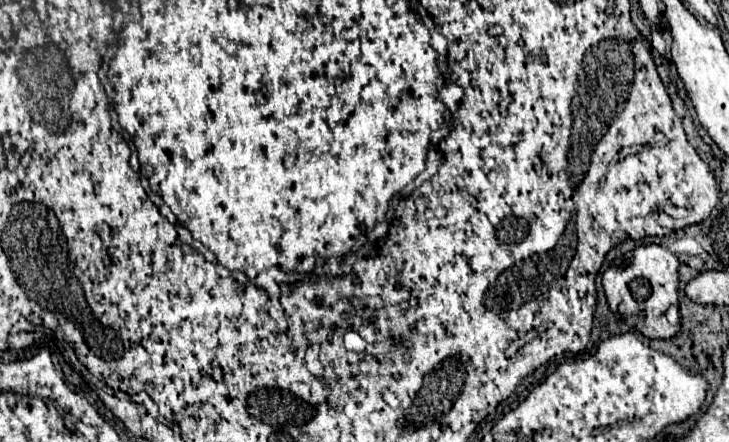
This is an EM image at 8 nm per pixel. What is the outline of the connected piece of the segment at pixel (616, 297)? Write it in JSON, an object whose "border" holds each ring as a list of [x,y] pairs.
{"border":[[[659,244],[635,248],[631,262],[623,270],[609,268],[603,274],[603,288],[611,312],[635,326],[645,338],[669,340],[679,332],[679,328],[671,326],[665,318],[669,306],[679,304],[679,260],[667,248]]]}

